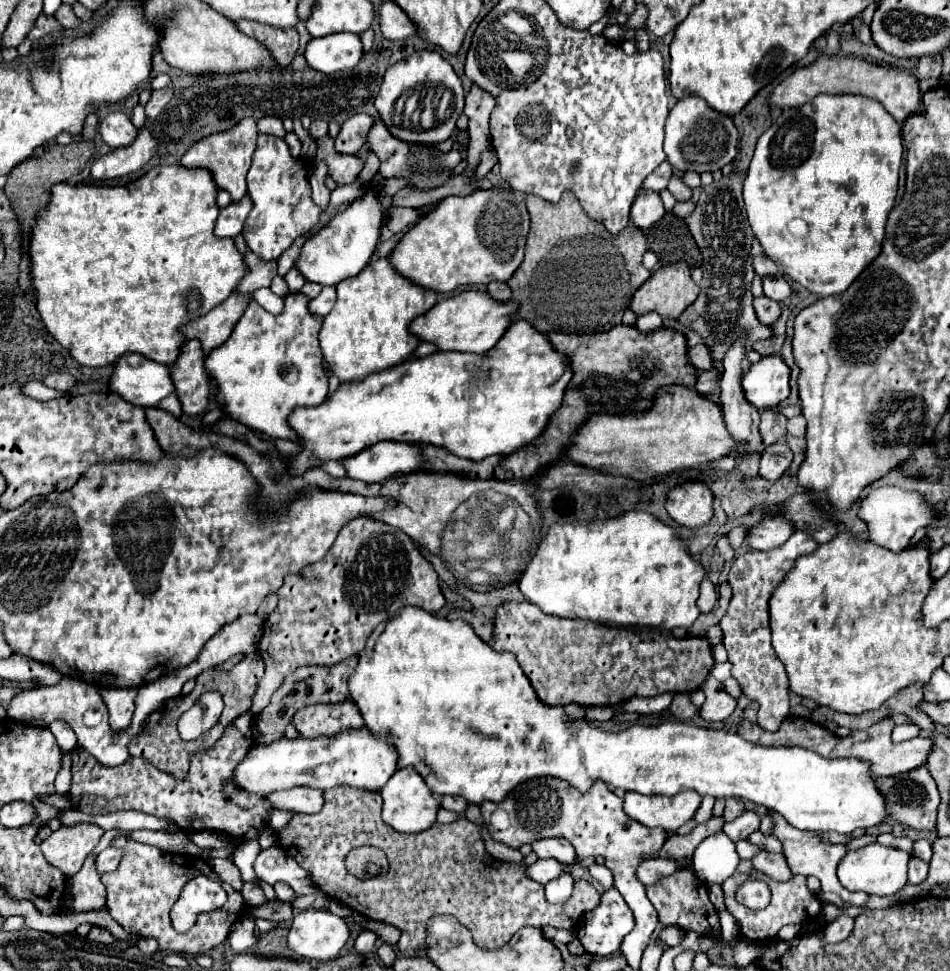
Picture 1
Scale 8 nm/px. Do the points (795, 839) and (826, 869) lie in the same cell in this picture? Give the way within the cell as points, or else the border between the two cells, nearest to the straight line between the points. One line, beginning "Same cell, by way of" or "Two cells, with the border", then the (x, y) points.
Same cell, by way of (827, 868)

